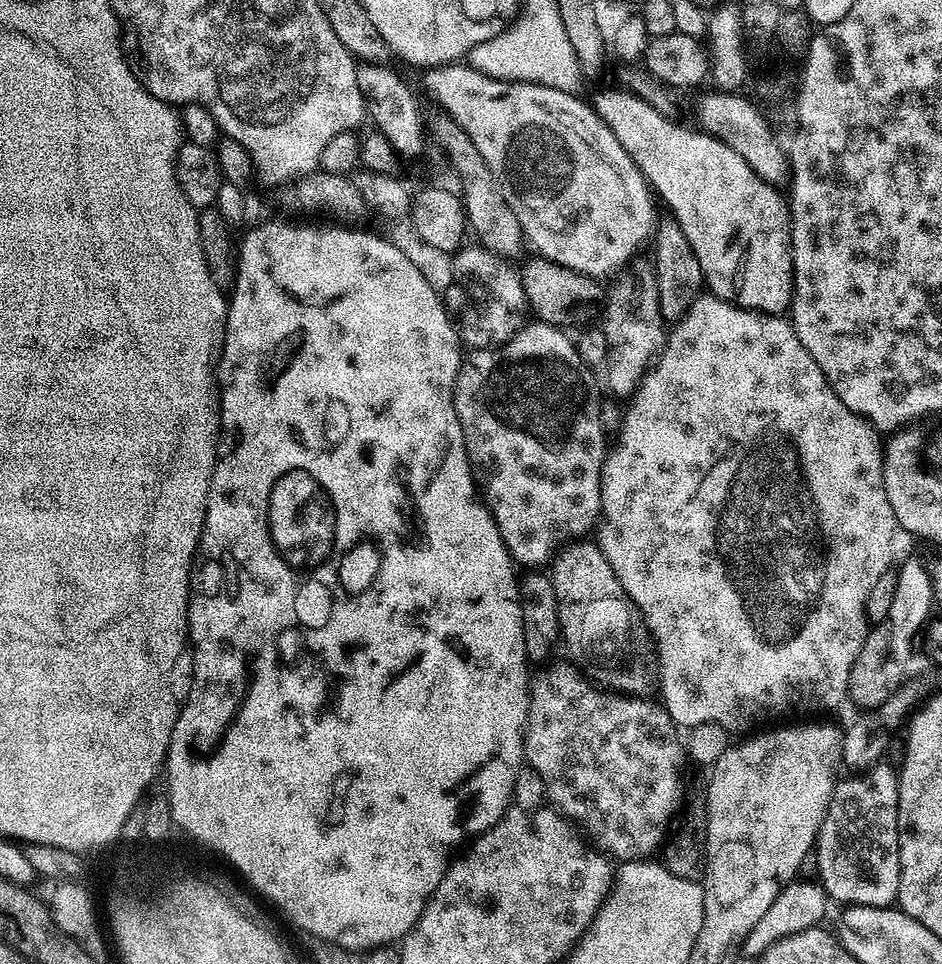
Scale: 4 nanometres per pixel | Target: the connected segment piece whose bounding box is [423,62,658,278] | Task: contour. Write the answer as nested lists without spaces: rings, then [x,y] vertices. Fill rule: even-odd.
[[[464,62],[443,64],[437,68],[427,69],[423,76],[425,90],[448,111],[446,113],[447,119],[453,120],[463,132],[470,134],[470,142],[474,142],[474,146],[478,149],[478,154],[482,154],[482,158],[486,158],[486,166],[490,166],[494,178],[498,178],[498,182],[504,191],[504,197],[508,200],[510,210],[514,210],[514,218],[518,218],[518,222],[522,226],[525,241],[531,247],[533,244],[540,251],[537,253],[543,259],[554,262],[558,266],[566,266],[570,270],[581,272],[593,278],[605,278],[604,276],[612,276],[615,272],[622,271],[635,258],[636,251],[647,240],[649,243],[653,239],[658,225],[656,208],[652,205],[654,193],[648,181],[645,180],[644,175],[638,170],[636,163],[630,158],[630,154],[626,154],[626,150],[622,150],[618,138],[614,138],[614,134],[604,125],[602,118],[598,118],[598,114],[592,108],[591,103],[584,101],[583,104],[579,100],[581,98],[579,95],[563,92],[562,90],[554,90],[550,86],[523,84],[517,80],[490,78]]]

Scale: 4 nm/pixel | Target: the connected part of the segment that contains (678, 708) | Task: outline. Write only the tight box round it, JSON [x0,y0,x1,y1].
[598,294,898,734]

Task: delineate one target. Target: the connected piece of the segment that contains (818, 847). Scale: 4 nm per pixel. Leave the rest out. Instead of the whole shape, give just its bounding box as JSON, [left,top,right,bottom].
[814,763,900,908]

